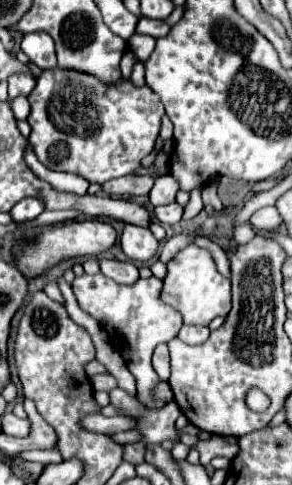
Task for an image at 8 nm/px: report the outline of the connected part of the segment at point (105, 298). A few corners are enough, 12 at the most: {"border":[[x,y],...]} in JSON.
{"border":[[103,274],[73,282],[79,306],[109,334],[137,378],[137,398],[159,410],[157,344],[181,314],[155,276],[121,286]]}

